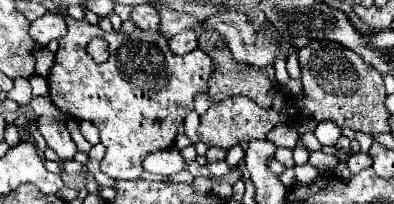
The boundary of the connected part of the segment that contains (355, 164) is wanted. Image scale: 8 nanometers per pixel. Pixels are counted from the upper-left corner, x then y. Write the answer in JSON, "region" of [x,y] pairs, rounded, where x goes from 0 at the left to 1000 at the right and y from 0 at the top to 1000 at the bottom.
{"region":[[[909,745],[909,755],[888,765],[888,784],[883,784],[883,814],[888,814],[893,853],[909,853],[914,833],[924,833],[924,824],[944,814],[944,775],[939,775],[934,755],[919,755],[919,745]]]}

